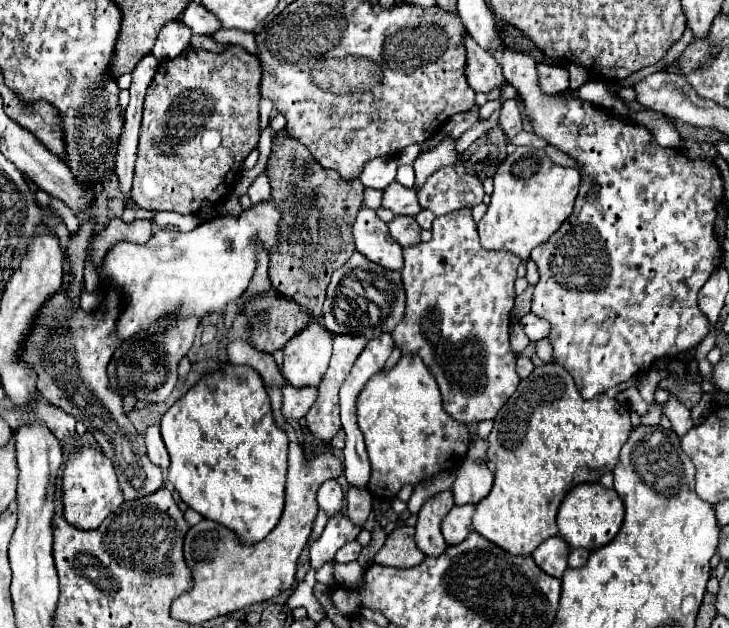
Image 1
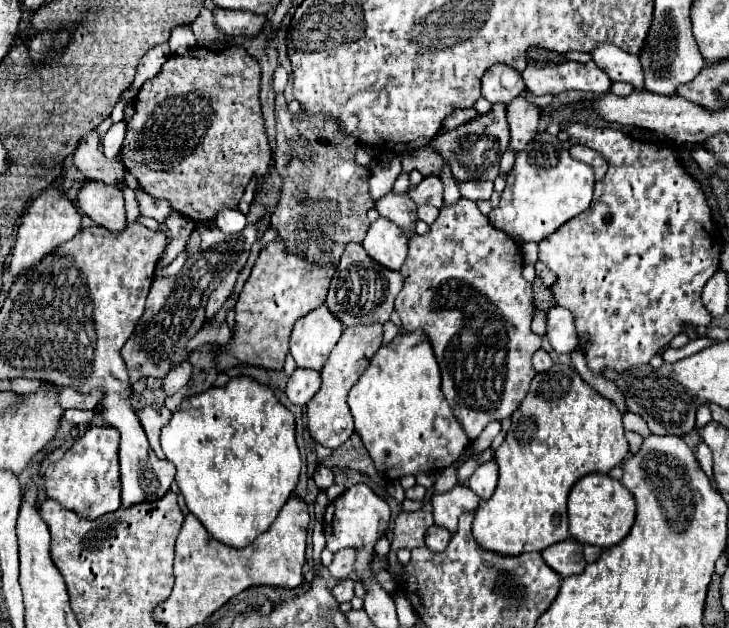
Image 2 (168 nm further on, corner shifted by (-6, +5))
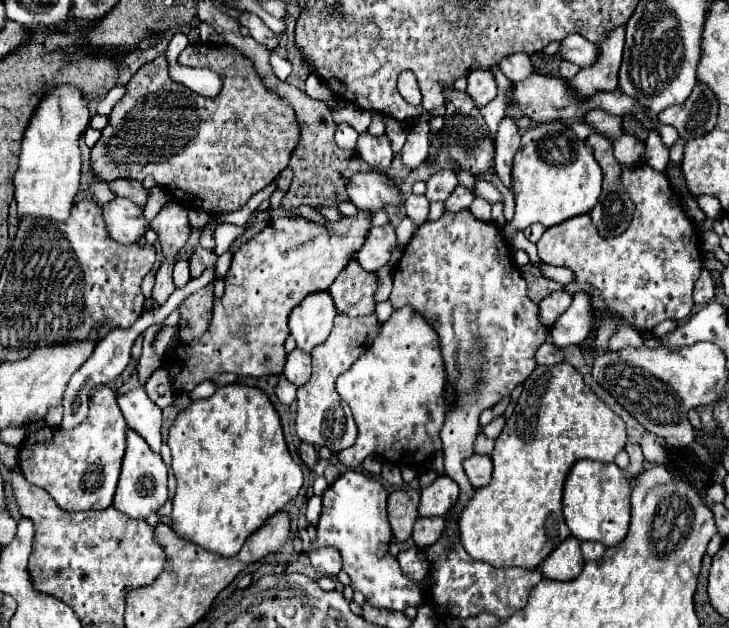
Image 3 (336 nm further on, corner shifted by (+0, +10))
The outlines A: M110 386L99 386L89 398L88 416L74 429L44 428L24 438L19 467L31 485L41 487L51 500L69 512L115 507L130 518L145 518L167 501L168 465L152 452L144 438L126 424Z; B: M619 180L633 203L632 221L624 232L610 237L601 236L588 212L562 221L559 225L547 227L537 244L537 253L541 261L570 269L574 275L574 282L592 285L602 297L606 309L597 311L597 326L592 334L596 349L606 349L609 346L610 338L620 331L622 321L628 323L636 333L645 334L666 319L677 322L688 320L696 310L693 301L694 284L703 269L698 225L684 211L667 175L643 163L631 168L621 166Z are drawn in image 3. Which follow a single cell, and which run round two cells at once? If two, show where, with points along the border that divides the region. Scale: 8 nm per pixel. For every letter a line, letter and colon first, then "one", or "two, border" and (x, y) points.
A: two, border (128, 427), (124, 434), (125, 447), (112, 497), (113, 505)
B: one

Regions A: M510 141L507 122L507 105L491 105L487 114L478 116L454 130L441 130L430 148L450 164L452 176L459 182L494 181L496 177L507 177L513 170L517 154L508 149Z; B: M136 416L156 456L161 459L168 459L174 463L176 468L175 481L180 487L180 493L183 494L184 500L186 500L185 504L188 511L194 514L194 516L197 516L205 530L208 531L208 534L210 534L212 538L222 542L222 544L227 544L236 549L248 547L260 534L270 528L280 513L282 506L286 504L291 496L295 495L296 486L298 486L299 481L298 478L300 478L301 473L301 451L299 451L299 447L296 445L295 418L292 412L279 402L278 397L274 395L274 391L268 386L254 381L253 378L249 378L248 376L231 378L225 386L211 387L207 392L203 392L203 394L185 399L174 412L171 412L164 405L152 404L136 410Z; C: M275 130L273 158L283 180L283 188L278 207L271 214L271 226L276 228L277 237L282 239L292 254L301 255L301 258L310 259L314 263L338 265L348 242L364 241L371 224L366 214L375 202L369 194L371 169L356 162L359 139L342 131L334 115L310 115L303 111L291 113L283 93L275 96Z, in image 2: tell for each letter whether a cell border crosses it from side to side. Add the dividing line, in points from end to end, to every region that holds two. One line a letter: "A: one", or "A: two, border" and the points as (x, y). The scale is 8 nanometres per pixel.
A: two, border (507, 147), (499, 158), (499, 174)
B: two, border (173, 412), (163, 426), (159, 437), (160, 446), (165, 458)
C: one

